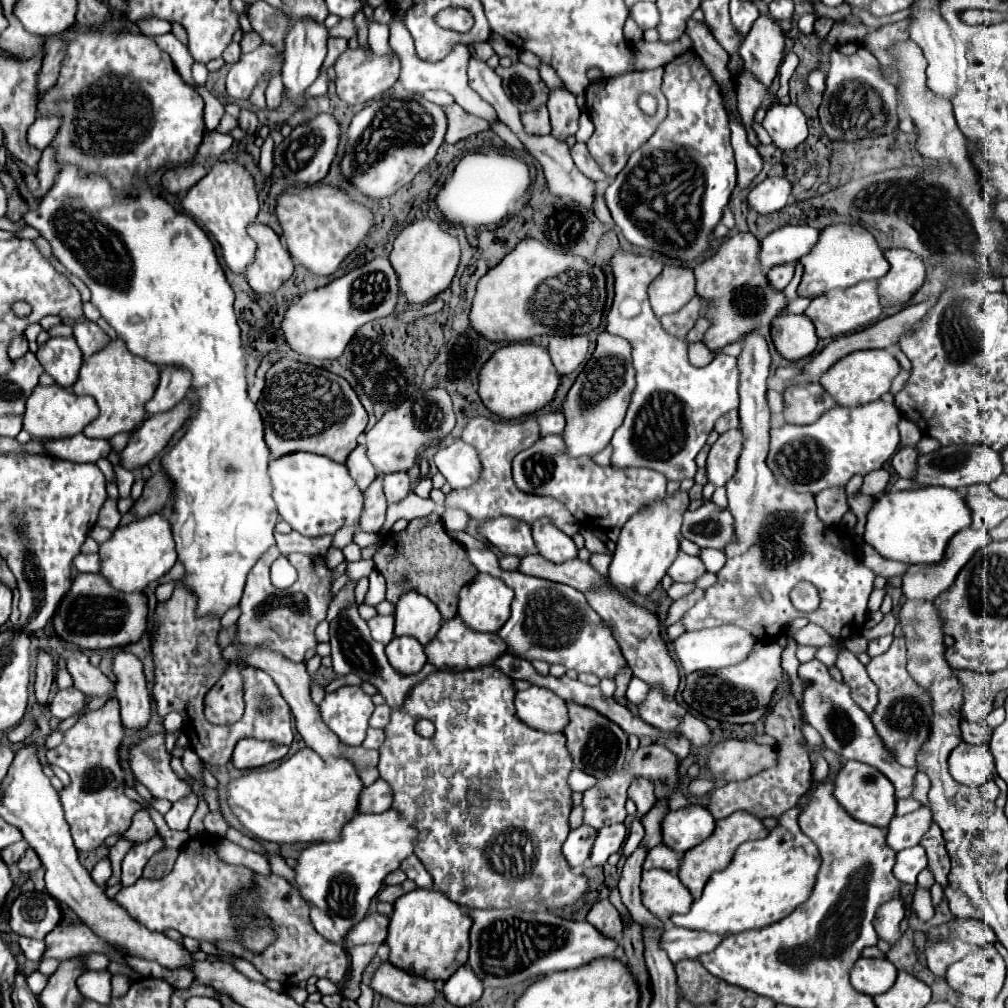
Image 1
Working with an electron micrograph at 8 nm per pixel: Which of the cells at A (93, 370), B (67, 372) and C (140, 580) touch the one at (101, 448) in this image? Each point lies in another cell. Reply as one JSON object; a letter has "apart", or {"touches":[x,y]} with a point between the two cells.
{"A":{"touches":[94,438]},"B":"apart","C":"apart"}

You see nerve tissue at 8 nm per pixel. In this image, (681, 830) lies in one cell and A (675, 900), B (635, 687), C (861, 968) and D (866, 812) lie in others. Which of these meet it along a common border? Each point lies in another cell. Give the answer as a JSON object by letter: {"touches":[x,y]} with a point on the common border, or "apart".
{"A":"apart","B":"apart","C":"apart","D":"apart"}

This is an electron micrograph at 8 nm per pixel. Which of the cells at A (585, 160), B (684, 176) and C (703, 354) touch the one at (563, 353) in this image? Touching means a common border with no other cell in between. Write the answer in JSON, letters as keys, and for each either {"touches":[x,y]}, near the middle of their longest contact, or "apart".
{"A":"apart","B":"apart","C":"apart"}

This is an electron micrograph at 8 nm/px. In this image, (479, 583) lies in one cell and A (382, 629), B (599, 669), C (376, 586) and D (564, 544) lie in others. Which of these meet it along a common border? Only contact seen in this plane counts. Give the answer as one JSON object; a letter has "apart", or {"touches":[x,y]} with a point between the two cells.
{"A":"apart","B":{"touches":[508,587]},"C":"apart","D":"apart"}

